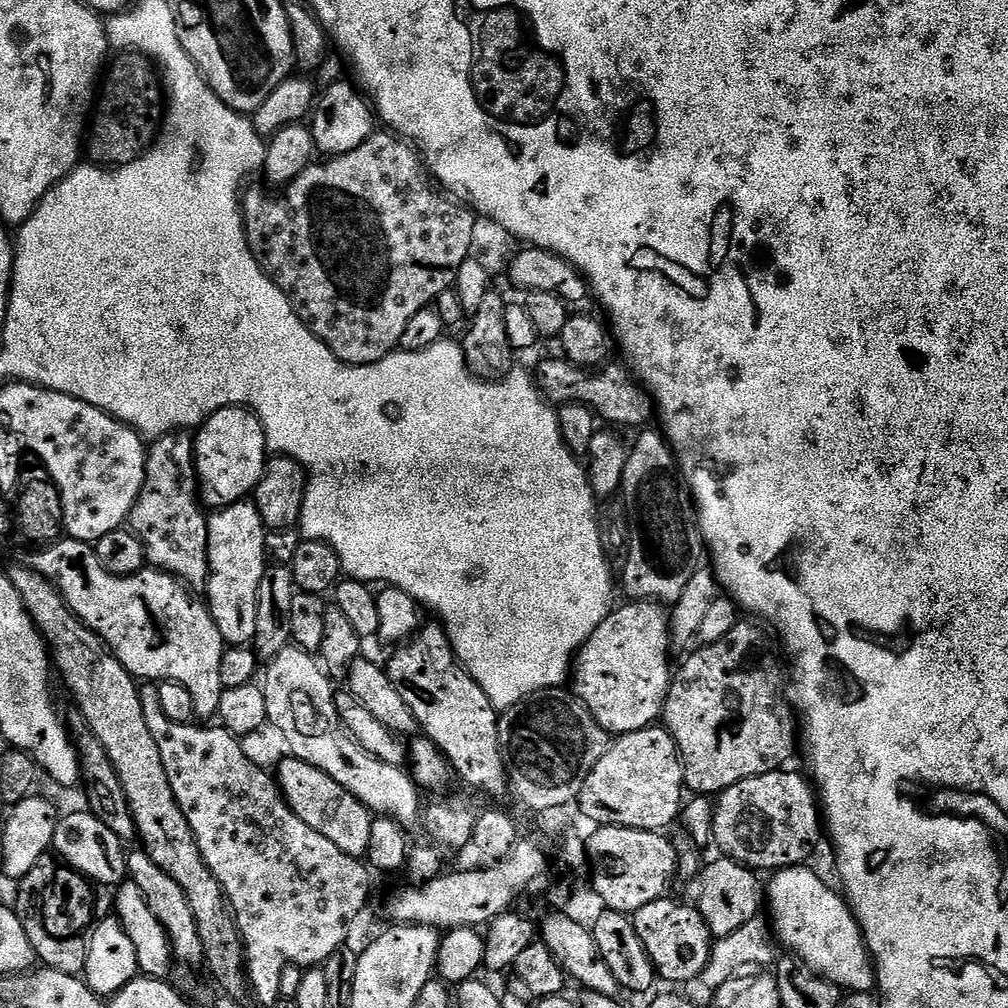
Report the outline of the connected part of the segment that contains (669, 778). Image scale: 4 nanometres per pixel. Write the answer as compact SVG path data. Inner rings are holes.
M653 726L651 728L643 728L642 730L634 730L633 732L625 732L617 735L611 741L610 746L606 750L606 754L602 754L602 758L598 758L598 766L594 766L594 770L590 770L590 778L586 778L586 786L582 786L580 791L580 799L578 801L582 813L589 818L594 818L598 825L603 826L622 826L623 828L633 828L634 830L646 830L647 832L664 832L672 823L679 821L682 816L682 809L686 803L686 785L684 783L684 762L680 759L680 751L674 742L674 738L663 726Z

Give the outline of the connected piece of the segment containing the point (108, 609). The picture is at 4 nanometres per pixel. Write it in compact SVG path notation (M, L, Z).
M71 538L45 547L44 552L30 560L31 567L41 572L46 579L52 581L60 589L62 598L94 630L103 638L104 645L122 662L122 666L133 678L144 682L173 680L186 690L190 690L190 698L194 698L194 710L197 717L215 717L220 710L220 699L225 688L222 686L222 654L225 650L222 634L218 634L218 626L214 622L207 603L195 600L189 589L168 572L159 571L151 566L133 576L115 576L110 574L98 562L96 549L91 544Z

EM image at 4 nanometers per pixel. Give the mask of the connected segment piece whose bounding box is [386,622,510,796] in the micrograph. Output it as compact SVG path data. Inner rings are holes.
M425 623L411 640L399 645L386 663L394 690L414 714L423 735L442 750L453 771L472 788L500 796L509 791L508 765L500 750L500 716L482 686L457 660L448 634L439 623Z

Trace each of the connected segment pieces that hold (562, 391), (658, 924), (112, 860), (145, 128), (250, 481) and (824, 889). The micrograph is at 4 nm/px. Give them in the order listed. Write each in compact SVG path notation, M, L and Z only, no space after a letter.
M567 358L544 360L538 372L538 387L544 393L545 400L553 406L562 404L584 404L592 409L601 421L609 420L612 424L625 424L628 428L639 429L654 416L654 401L635 375L627 367L608 362L599 370L580 368Z
M673 898L655 900L650 906L642 906L631 917L632 924L650 954L656 975L661 981L669 980L672 984L688 984L691 980L699 981L711 958L714 937L708 931L699 907L679 904Z
M87 810L72 812L69 816L61 815L57 819L52 848L65 864L69 864L75 872L81 872L96 884L119 886L128 876L125 841L120 840L114 830L109 830L94 813Z
M125 51L116 61L113 59L107 65L102 87L94 111L90 116L90 127L86 132L86 152L93 156L95 163L100 166L119 166L134 162L142 154L140 140L144 146L151 145L157 139L158 129L162 124L162 105L166 100L166 92L162 87L162 76L157 65L140 52Z
M247 408L218 410L200 425L194 439L200 499L209 509L237 504L255 493L258 482L264 477L264 466L270 459L270 453L264 428L254 413Z
M796 865L771 875L766 902L770 904L773 935L783 949L843 991L871 993L876 986L875 965L860 924L843 895L835 893L810 869L807 865Z

